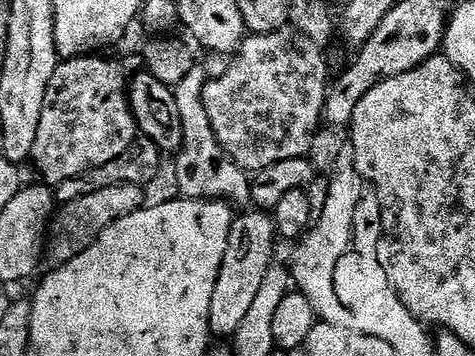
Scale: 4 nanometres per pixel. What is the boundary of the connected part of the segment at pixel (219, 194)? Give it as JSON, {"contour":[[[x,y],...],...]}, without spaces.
{"contour":[[[195,65],[174,88],[178,101],[178,113],[182,113],[182,141],[184,142],[175,156],[175,159],[177,158],[176,187],[180,190],[177,192],[186,199],[219,199],[244,209],[252,203],[250,175],[228,156],[226,149],[222,149],[222,145],[218,145],[218,137],[214,135],[214,125],[210,125],[210,117],[206,117],[205,82],[202,67]]]}

